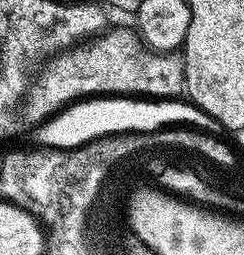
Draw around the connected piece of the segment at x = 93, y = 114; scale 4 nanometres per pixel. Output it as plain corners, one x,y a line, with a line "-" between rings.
93,96
70,103
45,119
35,130
36,142
46,149
69,150
105,135
145,133
172,126
186,126
206,133
218,133
218,122
192,102
183,99
146,99
141,96

